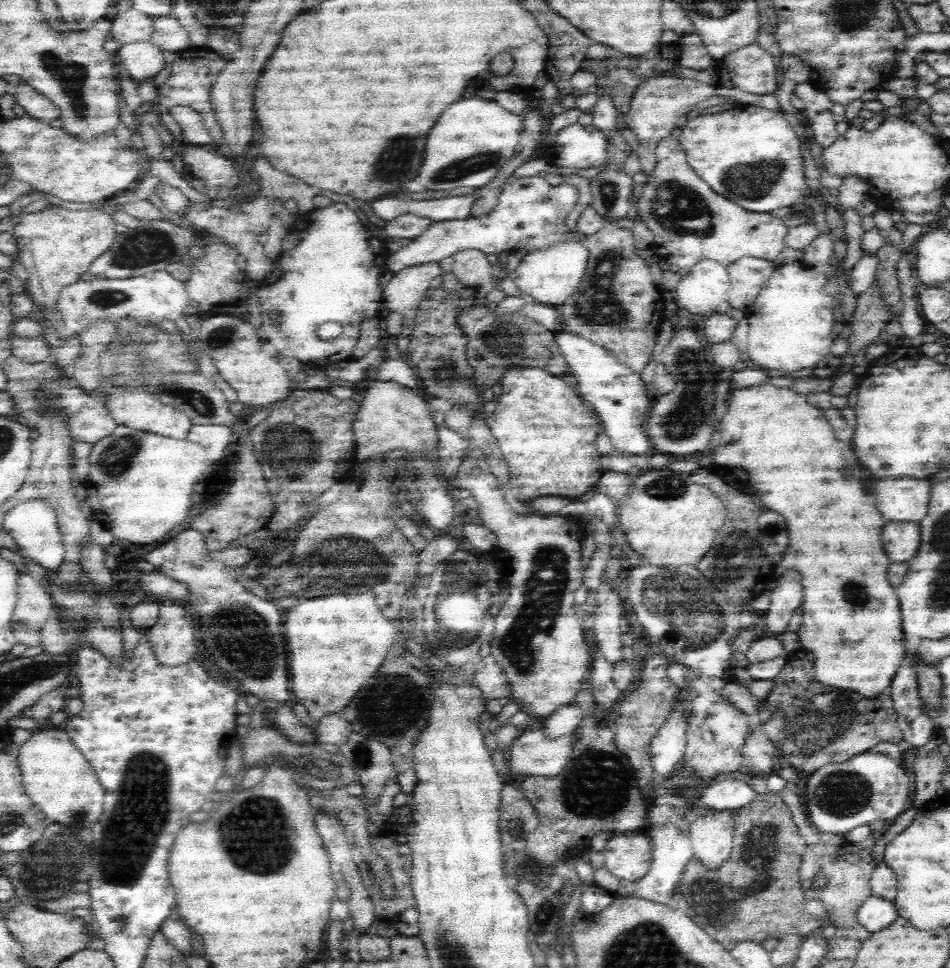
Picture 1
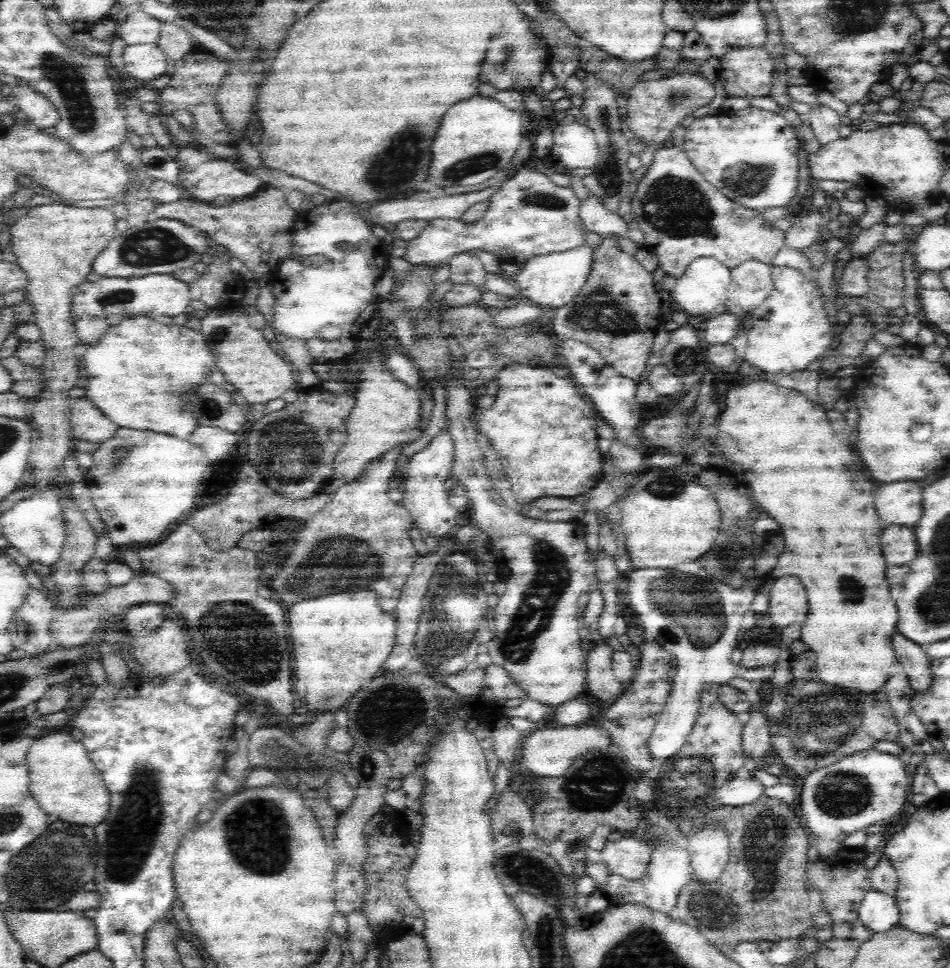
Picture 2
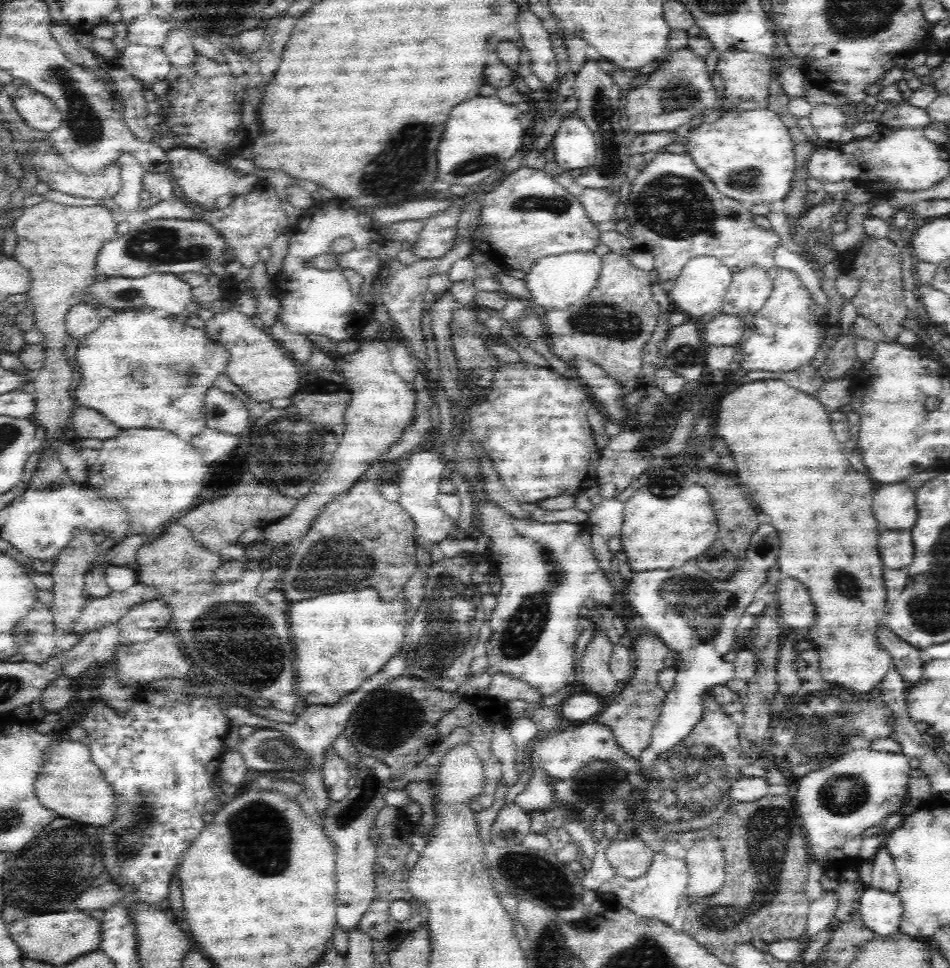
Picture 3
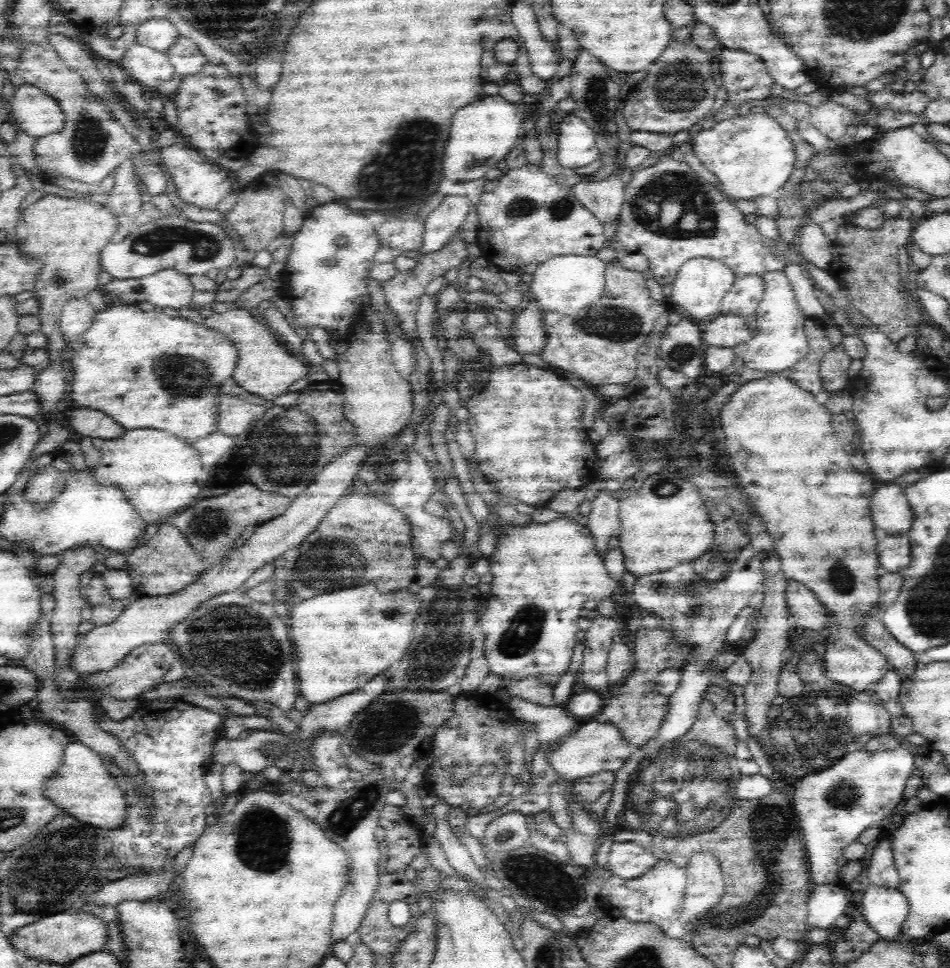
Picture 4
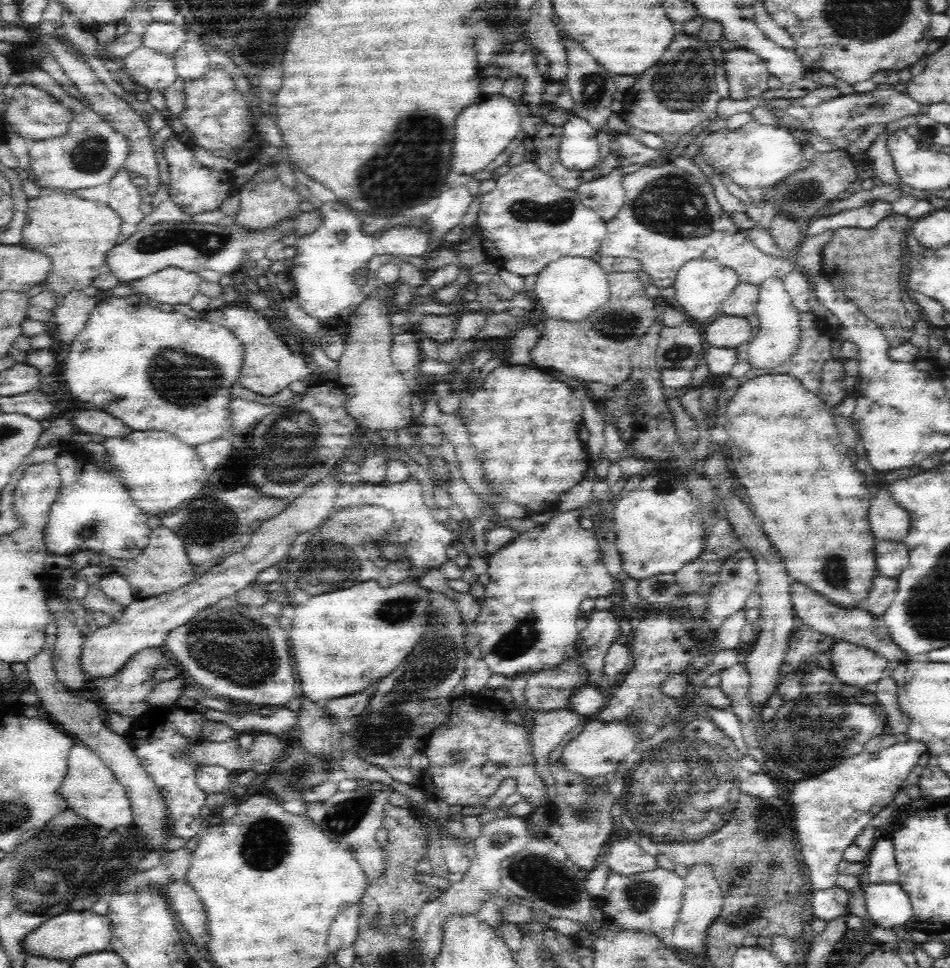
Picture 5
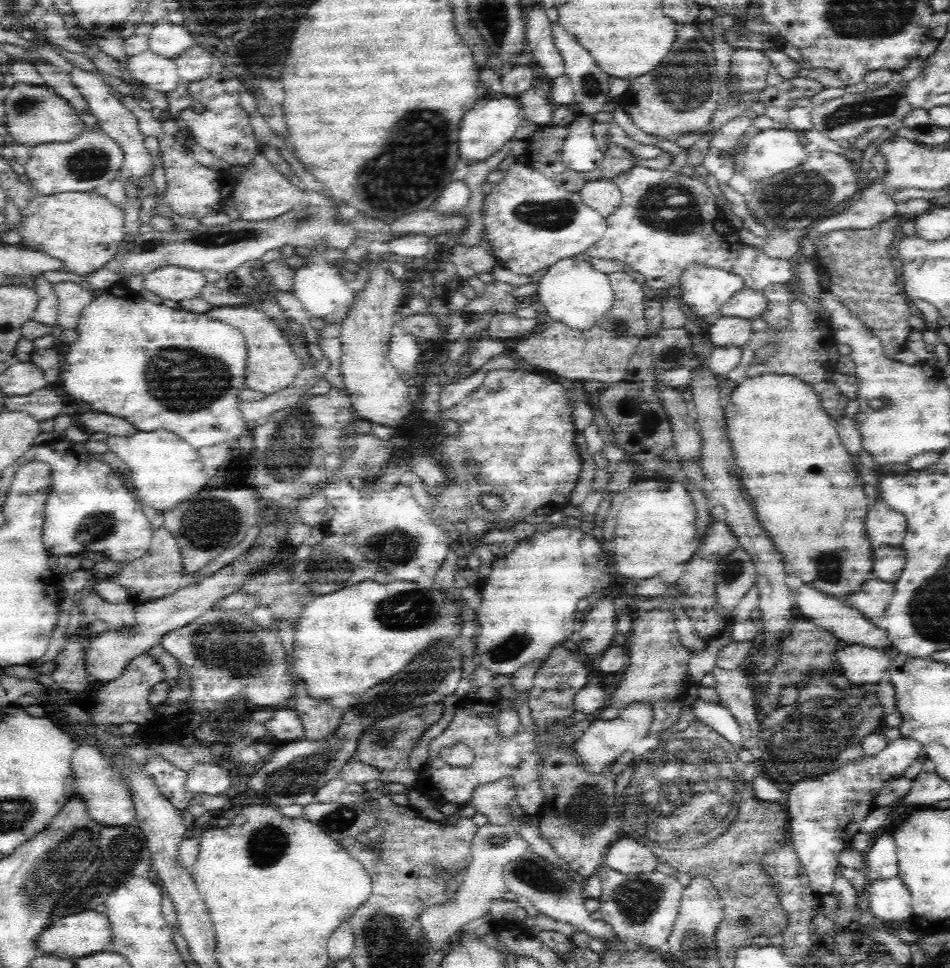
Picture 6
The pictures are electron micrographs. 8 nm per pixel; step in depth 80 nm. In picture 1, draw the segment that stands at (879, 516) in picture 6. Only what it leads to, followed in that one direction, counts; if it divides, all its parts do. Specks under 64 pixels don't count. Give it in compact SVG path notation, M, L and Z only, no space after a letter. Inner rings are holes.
M897 478L876 482L876 506L884 518L884 525L889 522L919 523L928 510L928 494L932 481L930 479Z

